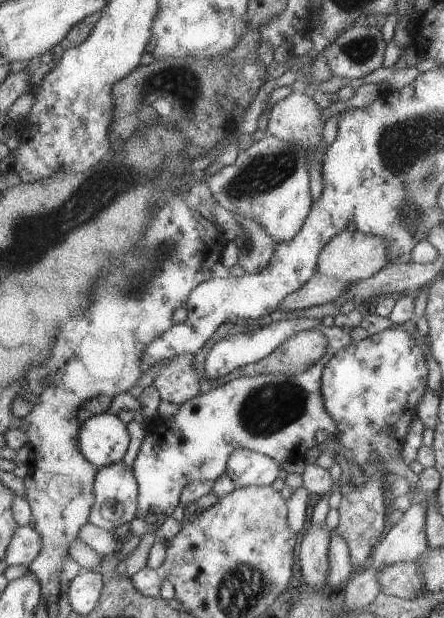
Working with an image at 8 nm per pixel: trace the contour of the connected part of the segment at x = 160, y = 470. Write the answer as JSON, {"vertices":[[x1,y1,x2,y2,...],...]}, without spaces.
{"vertices":[[310,318,310,325,300,329,318,329,326,336,327,350,309,370,293,376,282,374,260,374,254,377,240,376,228,383,214,387,208,393,194,396,185,401,177,413,168,416,168,419,158,419,146,424,147,434,144,436,133,469,138,484,137,517,146,517,148,514,164,513,170,517,179,505,182,490,193,481,216,481,227,468,228,458,238,448,244,448,270,457,279,466,284,461,298,461,304,459,308,449,317,445,316,431,324,429,330,436,336,433,336,424,333,417,327,413,320,393,321,375,326,362,341,349,353,341,349,333,338,326,327,327,320,325,320,320]]}

